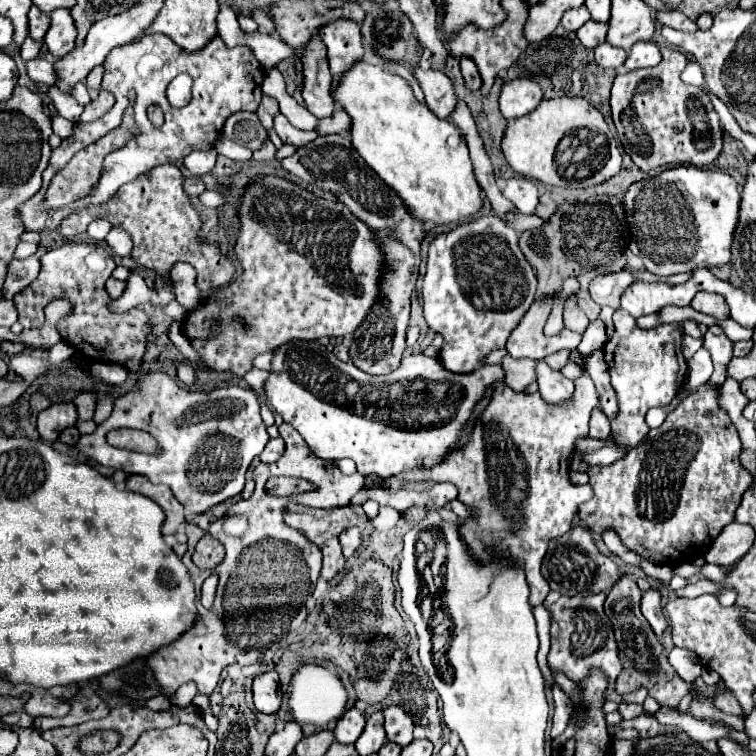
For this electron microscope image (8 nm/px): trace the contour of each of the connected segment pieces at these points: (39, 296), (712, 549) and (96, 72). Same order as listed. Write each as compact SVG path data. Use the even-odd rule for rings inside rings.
M67 240L65 244L47 252L41 258L41 272L37 280L13 298L15 308L19 312L19 322L23 324L23 328L39 328L45 322L43 308L55 298L69 298L75 308L73 314L59 324L63 340L67 340L75 348L81 348L81 344L97 348L101 350L103 360L117 362L129 372L135 372L145 354L145 342L149 334L147 314L139 308L133 308L125 314L109 312L111 298L105 292L105 280L111 276L113 268L115 262L111 254L99 244Z
M735 522L733 528L723 528L721 536L717 536L717 540L713 540L713 544L709 546L709 552L703 556L703 560L729 570L749 552L753 540L755 540L755 530L747 524Z
M97 66L97 68L93 68L89 72L89 76L85 78L85 84L89 86L89 90L93 94L97 94L101 90L101 80L103 80L103 66Z

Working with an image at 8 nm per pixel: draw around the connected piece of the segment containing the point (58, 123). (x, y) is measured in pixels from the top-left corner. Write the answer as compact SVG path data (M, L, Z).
M55 116L53 118L53 132L57 136L61 136L61 138L69 138L73 134L73 122L69 122L69 120L61 118L61 116Z

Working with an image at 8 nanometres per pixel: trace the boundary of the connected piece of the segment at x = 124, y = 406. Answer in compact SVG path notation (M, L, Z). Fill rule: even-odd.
M151 372L143 376L135 392L127 392L125 396L115 400L109 420L99 424L93 434L79 438L79 450L107 468L115 468L115 470L121 468L131 474L143 474L153 484L167 484L189 514L199 514L227 498L241 494L245 484L245 472L253 462L253 458L263 452L267 440L269 440L269 434L259 414L259 402L257 402L255 390L241 388L241 386L227 386L211 392L189 392L177 386L175 380L171 380L167 374ZM113 428L131 428L131 430L149 432L157 438L163 452L159 456L151 456L151 454L139 454L139 452L129 452L129 450L109 446L105 436Z

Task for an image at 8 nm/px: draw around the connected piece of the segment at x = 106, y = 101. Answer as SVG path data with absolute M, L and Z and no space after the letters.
M101 90L101 92L85 106L85 110L83 110L83 114L81 114L81 120L83 120L83 122L93 122L93 120L101 118L105 112L109 112L109 108L113 106L113 102L115 102L113 94L107 92L107 90Z

